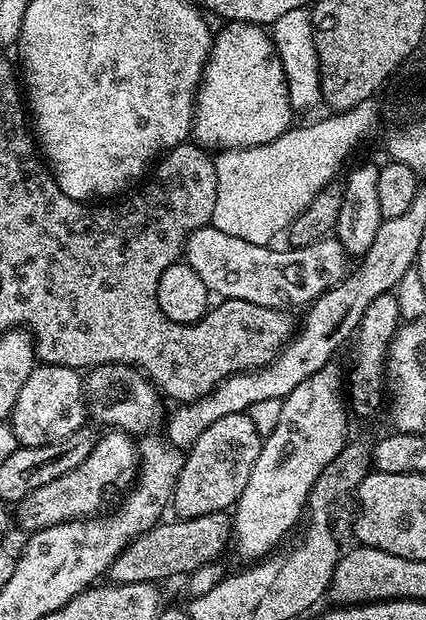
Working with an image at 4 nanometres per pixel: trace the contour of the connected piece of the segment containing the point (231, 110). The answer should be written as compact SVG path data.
M231 22L218 29L211 45L211 54L203 67L203 81L199 83L197 107L193 121L193 136L200 145L211 150L247 148L273 142L292 127L293 109L289 102L285 70L281 58L275 53L268 29L258 24Z

